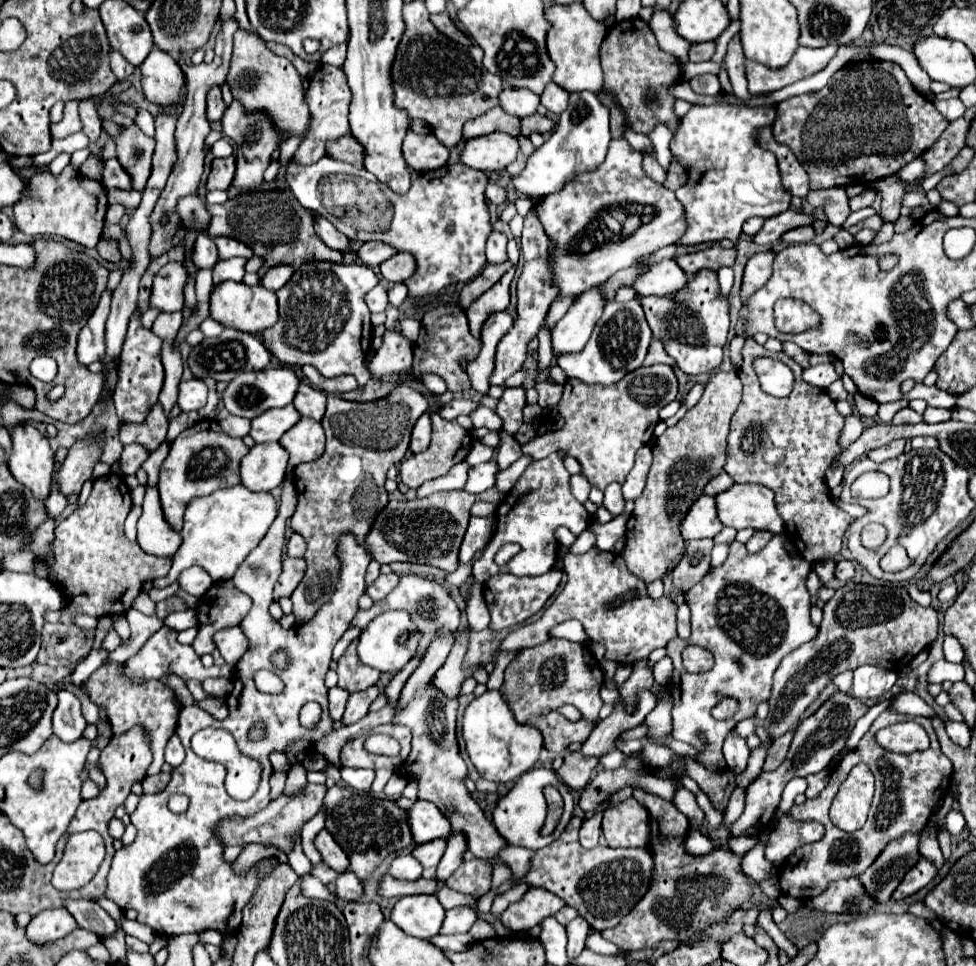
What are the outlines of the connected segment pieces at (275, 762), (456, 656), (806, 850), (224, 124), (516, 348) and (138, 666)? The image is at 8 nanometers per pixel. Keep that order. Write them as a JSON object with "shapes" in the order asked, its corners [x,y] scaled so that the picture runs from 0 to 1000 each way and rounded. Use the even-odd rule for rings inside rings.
{"shapes":[[[[280,777],[276,784],[278,784],[278,792],[280,792],[280,796],[282,796],[282,798],[288,798],[288,796],[296,798],[296,796],[298,796],[298,790],[294,788],[294,784],[292,784],[290,780]]],[[[481,649],[478,651],[472,651],[466,659],[466,668],[456,684],[456,688],[448,695],[446,699],[446,711],[448,713],[454,713],[454,717],[458,722],[468,722],[470,719],[470,709],[485,698],[489,690],[492,688],[486,688],[482,692],[472,690],[474,686],[474,680],[478,676],[478,670],[481,670]]],[[[915,734],[905,736],[897,744],[892,755],[882,763],[880,771],[856,792],[856,796],[851,800],[851,808],[847,811],[843,821],[839,821],[839,825],[827,827],[823,833],[813,833],[806,840],[806,844],[815,850],[821,850],[821,852],[839,850],[839,852],[843,852],[847,862],[841,871],[831,873],[831,875],[823,875],[823,877],[819,877],[819,881],[815,879],[815,883],[810,883],[810,887],[804,891],[804,895],[800,898],[800,904],[798,904],[798,916],[800,916],[802,924],[817,929],[817,931],[831,931],[831,929],[843,924],[851,912],[882,906],[897,891],[897,887],[907,879],[907,875],[911,871],[927,864],[927,862],[942,862],[950,854],[952,846],[956,844],[958,833],[972,819],[974,800],[976,800],[976,792],[962,775],[954,744],[933,742],[927,738],[919,738]],[[933,744],[944,748],[948,753],[948,757],[952,759],[954,773],[950,777],[921,782],[921,780],[913,780],[913,777],[905,775],[903,771],[897,771],[897,759],[901,755],[905,755],[917,746],[933,746]],[[878,790],[888,790],[892,794],[892,798],[897,802],[897,825],[892,831],[888,852],[882,858],[878,858],[876,862],[868,862],[868,860],[858,858],[851,852],[849,833],[851,833],[853,825],[858,823],[860,813],[868,806],[870,798]]],[[[239,105],[237,111],[231,115],[231,119],[226,123],[226,134],[243,150],[243,156],[241,156],[243,177],[241,177],[237,194],[241,194],[245,198],[263,196],[269,189],[269,179],[276,173],[278,158],[286,152],[286,146],[288,146],[286,138],[280,134],[280,129],[278,129],[278,125],[276,125],[274,119],[269,119],[269,117],[251,119],[249,111],[243,105]]],[[[542,218],[540,227],[538,227],[538,237],[536,237],[536,243],[534,243],[534,260],[536,260],[538,274],[536,274],[534,287],[530,291],[530,330],[528,330],[526,339],[517,345],[517,349],[509,357],[507,384],[501,392],[503,399],[515,399],[519,390],[524,390],[528,384],[534,382],[534,378],[538,374],[540,357],[546,349],[550,349],[550,343],[556,336],[556,330],[563,322],[563,316],[571,307],[571,299],[565,297],[565,281],[563,281],[563,274],[560,274],[560,266],[563,266],[560,258],[563,258],[563,249],[560,249],[560,243],[556,239],[556,233],[550,229],[546,218]]],[[[165,649],[161,655],[157,655],[149,668],[126,686],[126,697],[130,697],[130,701],[138,701],[138,703],[165,703],[167,699],[181,699],[185,701],[190,707],[196,703],[202,705],[210,705],[212,701],[239,701],[239,690],[237,688],[228,688],[228,690],[214,690],[210,693],[204,684],[204,678],[198,674],[196,668],[185,668],[181,666],[181,653],[173,651],[173,649]]]]}

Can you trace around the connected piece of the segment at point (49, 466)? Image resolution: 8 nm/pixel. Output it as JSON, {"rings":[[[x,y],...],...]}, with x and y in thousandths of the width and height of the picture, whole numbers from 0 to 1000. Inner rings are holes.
{"rings":[[[17,442],[11,448],[13,469],[9,475],[11,492],[32,506],[38,519],[46,519],[52,510],[56,469],[50,463],[50,454],[36,442]]]}

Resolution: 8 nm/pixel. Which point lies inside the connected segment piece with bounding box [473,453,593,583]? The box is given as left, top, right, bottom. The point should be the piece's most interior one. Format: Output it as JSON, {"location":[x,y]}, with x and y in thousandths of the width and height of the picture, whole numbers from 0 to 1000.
{"location":[553,520]}

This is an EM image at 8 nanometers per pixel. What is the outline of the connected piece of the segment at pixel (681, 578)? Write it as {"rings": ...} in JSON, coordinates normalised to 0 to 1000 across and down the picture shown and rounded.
{"rings":[[[731,558],[704,560],[700,579],[688,591],[690,604],[696,612],[708,610],[712,604],[716,604],[726,593],[726,589],[728,589],[728,568],[731,568]]]}

